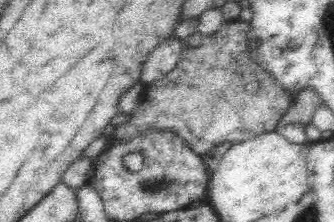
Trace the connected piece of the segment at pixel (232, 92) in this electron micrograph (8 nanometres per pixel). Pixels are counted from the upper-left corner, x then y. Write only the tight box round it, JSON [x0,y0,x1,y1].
[106,19,295,156]

